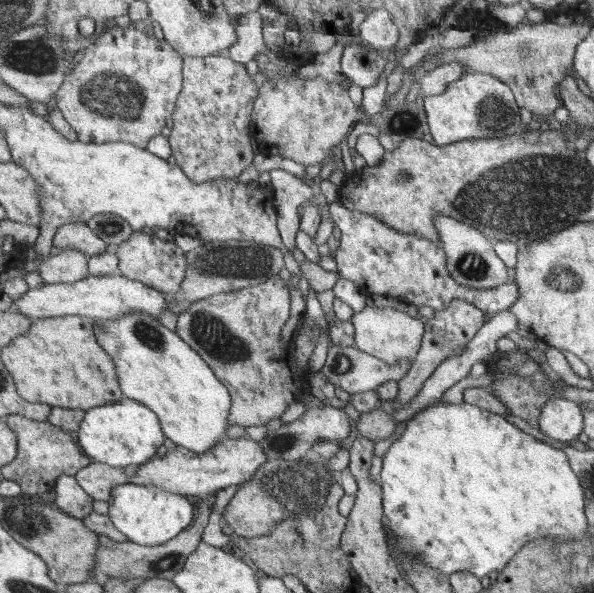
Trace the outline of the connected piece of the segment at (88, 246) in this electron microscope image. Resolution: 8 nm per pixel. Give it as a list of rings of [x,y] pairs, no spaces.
[[[67,223],[59,227],[52,244],[57,244],[57,251],[58,248],[61,248],[61,251],[77,250],[88,257],[105,253],[108,245],[86,223]]]

